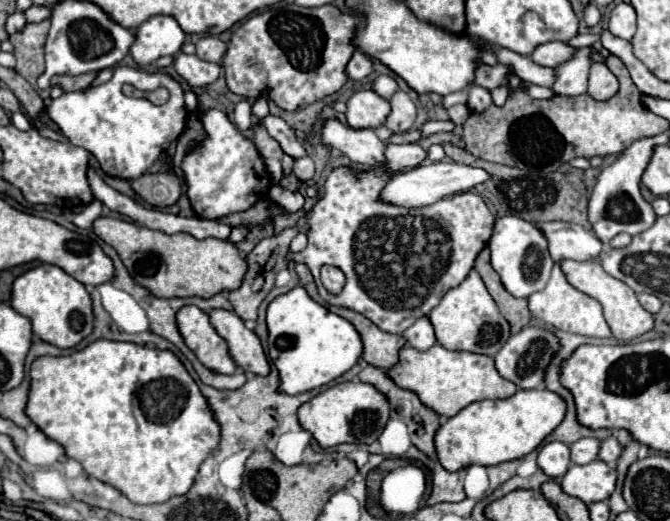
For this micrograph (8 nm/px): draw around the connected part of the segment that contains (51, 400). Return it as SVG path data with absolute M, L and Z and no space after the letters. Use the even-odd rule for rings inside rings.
M99 339L99 341L89 343L85 349L75 351L75 353L65 355L65 357L37 357L31 363L29 375L31 375L31 391L27 397L27 417L39 427L39 431L43 431L49 439L57 441L65 449L67 457L79 461L87 475L91 475L103 483L113 485L117 491L121 491L133 503L139 503L139 505L163 503L175 495L185 495L189 491L189 487L193 485L195 475L197 475L203 459L207 455L211 455L215 451L215 447L219 445L219 437L221 437L219 425L213 419L213 411L209 409L207 399L201 395L197 383L191 379L191 375L183 367L183 363L171 351L147 349L147 347L135 345L135 343L119 343L119 341Z

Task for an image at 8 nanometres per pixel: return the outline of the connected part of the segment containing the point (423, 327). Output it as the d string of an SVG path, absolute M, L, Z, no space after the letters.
M427 317L417 319L417 321L403 333L403 337L405 337L405 341L407 341L411 347L415 347L415 349L419 349L419 351L427 351L429 347L435 345L433 325L429 323Z

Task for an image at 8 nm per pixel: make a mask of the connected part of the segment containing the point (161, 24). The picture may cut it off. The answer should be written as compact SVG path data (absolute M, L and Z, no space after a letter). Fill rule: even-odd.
M157 15L143 21L135 29L135 41L129 49L137 65L149 65L163 55L177 55L185 41L185 33L173 17Z

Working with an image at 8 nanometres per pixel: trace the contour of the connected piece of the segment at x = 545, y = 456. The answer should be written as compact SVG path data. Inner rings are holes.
M553 441L543 445L543 449L537 455L539 469L549 475L551 479L559 479L567 473L571 459L569 459L569 447L561 441Z

